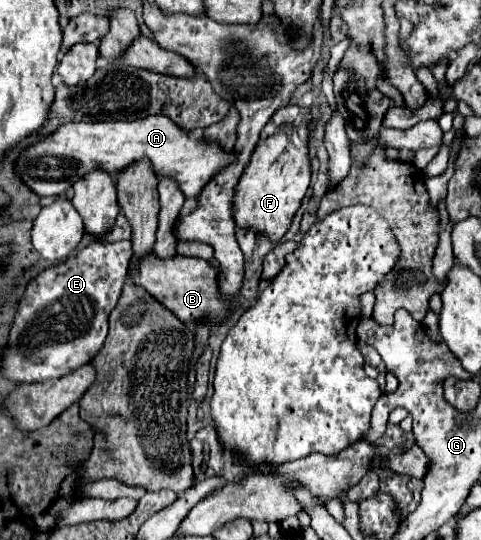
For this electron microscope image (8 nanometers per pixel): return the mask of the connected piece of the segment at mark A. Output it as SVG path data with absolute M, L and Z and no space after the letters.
M160 113L160 115L148 115L144 119L136 119L136 121L98 121L98 123L80 121L80 123L62 125L54 135L50 135L44 141L38 141L30 149L26 149L20 155L16 169L18 169L20 179L40 197L60 197L60 195L64 195L64 191L68 187L72 187L78 179L82 179L90 171L102 169L110 175L118 175L126 167L142 161L142 159L148 159L158 177L174 179L186 199L196 199L202 193L202 189L206 187L206 183L216 173L220 173L224 167L228 167L236 157L238 157L236 151L224 151L218 141L212 141L206 137L200 137L200 139L190 137L188 131L184 131L182 127L178 129L178 125L168 115Z

